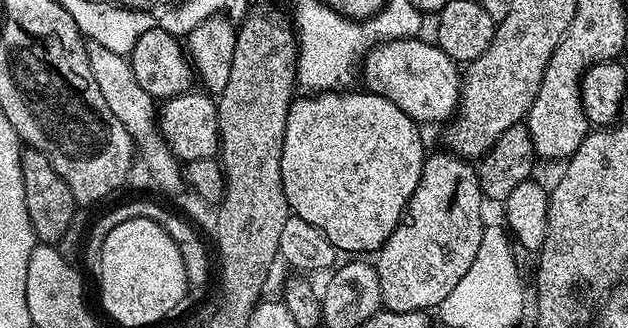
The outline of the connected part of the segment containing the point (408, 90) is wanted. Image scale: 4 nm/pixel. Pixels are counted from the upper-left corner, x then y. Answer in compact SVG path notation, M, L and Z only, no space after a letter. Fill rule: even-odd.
M400 37L397 41L383 41L373 46L363 58L364 88L395 103L395 107L399 107L399 111L406 113L413 121L445 123L457 111L463 73L458 62L452 61L432 40L421 40Z

